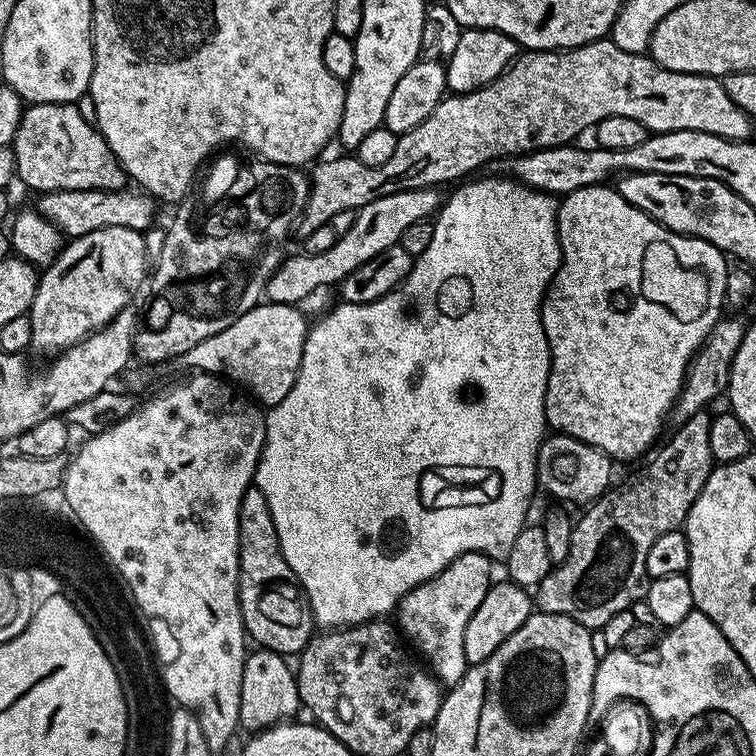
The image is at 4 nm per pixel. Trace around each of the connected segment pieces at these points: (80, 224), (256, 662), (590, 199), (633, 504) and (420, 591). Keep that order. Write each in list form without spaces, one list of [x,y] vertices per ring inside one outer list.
[[[58,190],[41,192],[35,197],[34,207],[41,212],[53,226],[59,228],[65,237],[75,238],[102,230],[106,226],[126,226],[130,230],[144,232],[153,227],[157,201],[143,190],[128,192],[107,192],[106,190]]]
[[[249,651],[245,655],[242,666],[240,728],[248,734],[263,732],[275,724],[291,721],[295,717],[292,715],[302,708],[293,665],[278,652],[255,651]]]
[[[604,184],[579,188],[559,201],[556,233],[560,236],[562,259],[556,277],[548,285],[544,303],[540,305],[544,339],[552,355],[550,374],[544,385],[544,419],[549,429],[578,438],[602,450],[611,456],[613,461],[636,460],[655,442],[664,415],[667,412],[669,415],[673,411],[676,397],[680,395],[689,362],[710,334],[712,327],[722,318],[723,312],[720,311],[726,308],[725,290],[730,269],[729,261],[725,253],[717,250],[710,242],[699,240],[697,236],[684,236],[681,232],[671,232],[669,228],[663,228],[658,221],[651,220],[642,210],[630,206],[630,202],[626,202],[626,198],[622,198],[622,194],[617,192],[615,187]]]
[[[707,411],[679,421],[680,429],[665,442],[664,449],[645,468],[638,469],[620,485],[617,483],[609,487],[603,496],[583,509],[584,517],[572,525],[570,554],[566,554],[564,561],[555,565],[534,589],[534,604],[539,611],[569,616],[589,630],[602,629],[620,611],[631,609],[632,604],[645,599],[644,591],[650,585],[650,577],[646,574],[646,553],[657,538],[662,538],[662,534],[683,529],[690,506],[694,506],[694,498],[702,494],[702,486],[706,486],[706,478],[710,478],[712,473],[711,425],[712,416]]]
[[[466,550],[437,576],[406,592],[394,609],[394,620],[399,631],[416,643],[415,651],[441,685],[454,685],[468,673],[466,626],[470,626],[474,610],[482,606],[482,598],[486,598],[493,586],[492,564],[493,557],[484,552]]]

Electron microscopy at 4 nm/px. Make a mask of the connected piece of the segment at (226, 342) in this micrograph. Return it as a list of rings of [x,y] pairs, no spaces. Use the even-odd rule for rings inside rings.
[[[261,302],[242,314],[242,318],[230,322],[226,330],[218,330],[218,334],[198,342],[198,346],[190,346],[186,354],[178,357],[178,364],[200,374],[221,377],[239,386],[261,405],[282,402],[296,381],[310,327],[310,320],[300,311],[294,304]]]

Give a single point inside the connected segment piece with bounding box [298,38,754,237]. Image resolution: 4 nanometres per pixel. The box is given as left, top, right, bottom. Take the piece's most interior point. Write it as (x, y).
(543, 99)

